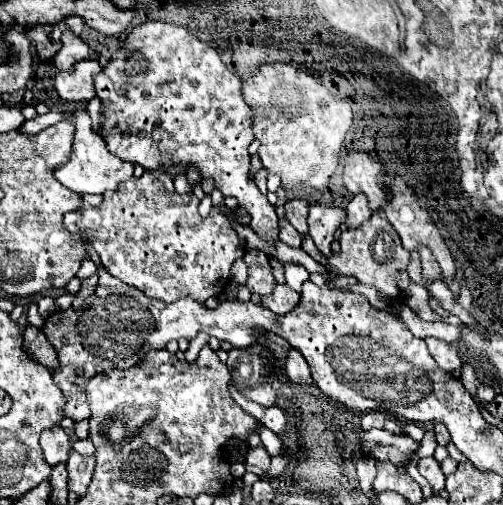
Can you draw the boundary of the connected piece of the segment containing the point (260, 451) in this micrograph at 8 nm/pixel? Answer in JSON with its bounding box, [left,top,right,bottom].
[244,444,270,472]

